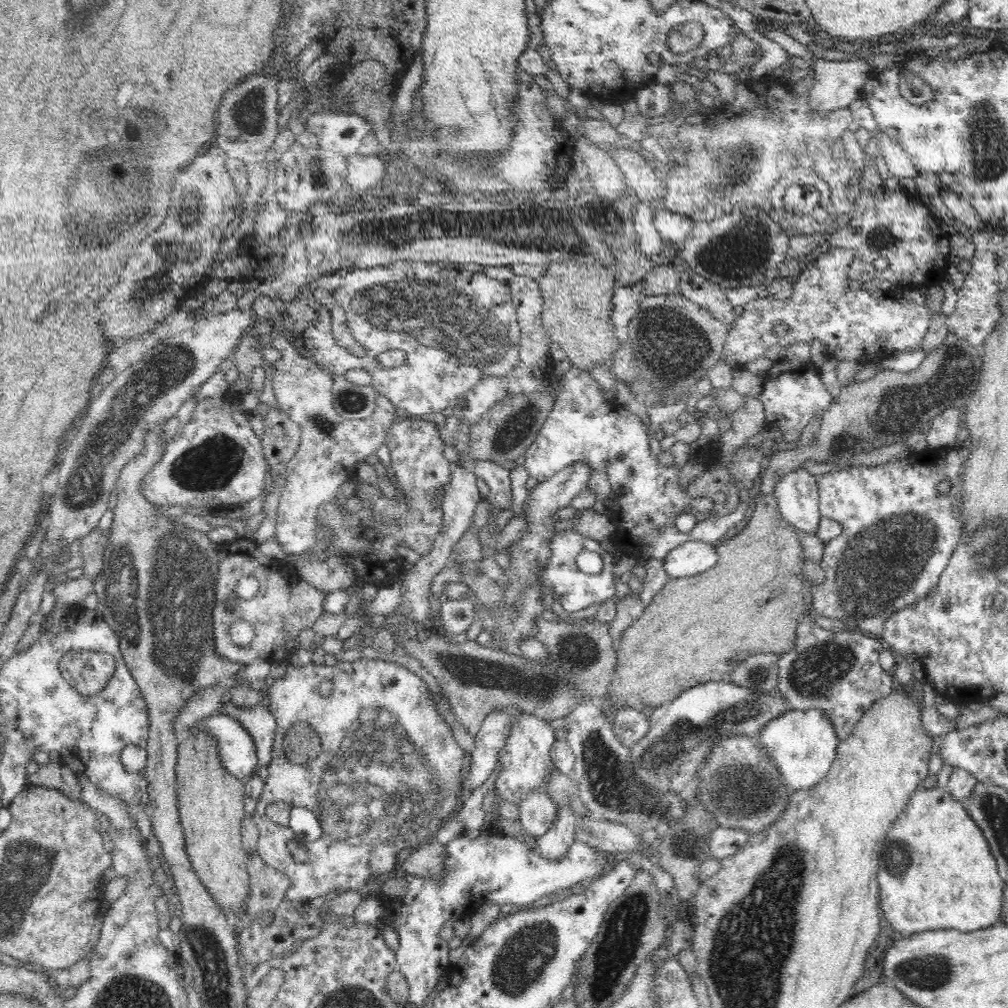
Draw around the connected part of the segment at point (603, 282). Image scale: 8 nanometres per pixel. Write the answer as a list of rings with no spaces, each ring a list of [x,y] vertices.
[[[562,260],[548,264],[542,276],[536,278],[542,291],[542,325],[550,341],[557,342],[568,360],[578,370],[590,374],[593,366],[607,368],[613,364],[613,354],[620,348],[613,322],[610,321],[612,298],[619,285],[610,267]]]

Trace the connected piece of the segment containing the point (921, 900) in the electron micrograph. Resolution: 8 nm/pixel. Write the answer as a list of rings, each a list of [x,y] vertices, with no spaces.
[[[938,786],[914,791],[906,809],[892,823],[883,844],[877,874],[879,899],[886,920],[896,928],[896,932],[918,934],[950,928],[960,932],[974,932],[1001,921],[1005,914],[1005,882],[998,873],[996,859],[976,821],[945,788]]]

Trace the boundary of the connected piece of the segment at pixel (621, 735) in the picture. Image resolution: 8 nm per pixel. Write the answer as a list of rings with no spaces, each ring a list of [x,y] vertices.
[[[635,708],[620,709],[613,717],[613,731],[626,747],[636,744],[636,740],[642,740],[651,725],[647,714]]]

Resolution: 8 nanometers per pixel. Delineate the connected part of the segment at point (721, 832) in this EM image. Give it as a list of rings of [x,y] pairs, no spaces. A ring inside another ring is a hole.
[[[715,828],[706,840],[709,846],[708,859],[723,859],[735,855],[749,839],[750,834],[742,829]]]

